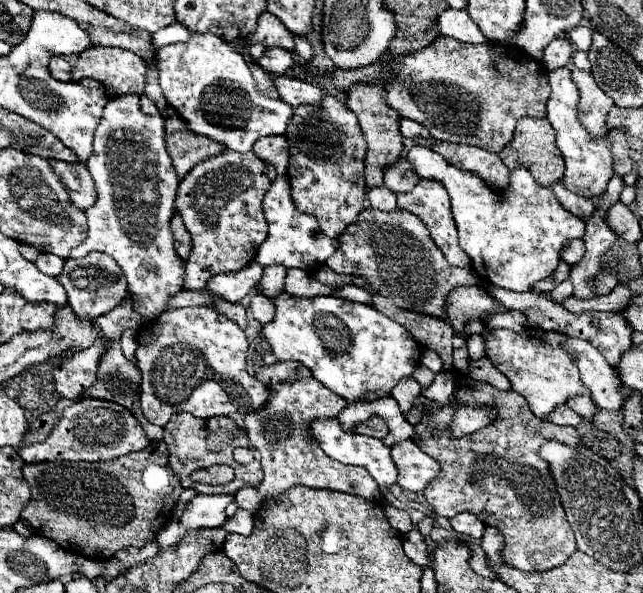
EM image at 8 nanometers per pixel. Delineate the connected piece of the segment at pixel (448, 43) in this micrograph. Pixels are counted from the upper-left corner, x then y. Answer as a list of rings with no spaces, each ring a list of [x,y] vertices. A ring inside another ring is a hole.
[[[439,37],[433,45],[419,49],[417,53],[379,61],[355,71],[335,69],[319,77],[335,81],[341,91],[347,91],[351,85],[365,79],[385,81],[389,105],[399,111],[401,117],[429,127],[433,139],[473,145],[491,153],[499,153],[513,141],[517,119],[547,117],[547,69],[521,49],[501,43],[469,45],[453,37]],[[385,73],[395,73],[395,77],[385,81]]]

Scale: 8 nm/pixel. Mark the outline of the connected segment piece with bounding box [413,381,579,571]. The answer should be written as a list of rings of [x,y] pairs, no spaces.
[[[469,381],[469,383],[461,385],[461,389],[457,391],[457,399],[463,403],[469,403],[469,405],[497,405],[499,415],[497,415],[497,421],[493,421],[493,425],[489,425],[487,429],[479,429],[461,439],[453,439],[453,437],[449,437],[449,433],[445,433],[445,425],[451,421],[453,407],[441,407],[435,411],[427,411],[423,415],[423,419],[415,425],[413,441],[417,443],[417,447],[423,453],[431,455],[441,465],[439,475],[423,491],[425,501],[441,517],[451,519],[451,517],[455,517],[455,513],[467,511],[467,513],[473,513],[487,527],[499,529],[499,533],[505,539],[505,547],[501,549],[501,557],[503,557],[505,565],[511,565],[521,571],[547,571],[547,569],[553,569],[553,567],[565,563],[567,557],[577,551],[575,537],[567,523],[565,511],[557,497],[557,491],[553,487],[553,477],[549,473],[549,467],[539,457],[539,447],[547,441],[559,441],[569,447],[579,445],[579,435],[577,435],[575,427],[559,427],[549,421],[543,421],[533,415],[527,401],[519,393],[499,391],[499,389],[495,389],[487,383],[479,383],[479,381]]]

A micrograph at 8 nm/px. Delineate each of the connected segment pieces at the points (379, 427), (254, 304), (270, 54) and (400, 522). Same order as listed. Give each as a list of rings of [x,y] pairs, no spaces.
[[[371,417],[367,419],[365,423],[359,423],[355,429],[355,433],[361,433],[361,435],[371,435],[371,437],[377,437],[377,439],[383,439],[387,435],[387,425],[383,419],[379,417]]]
[[[253,295],[251,301],[249,301],[249,307],[253,317],[259,321],[262,325],[269,323],[275,316],[275,306],[273,301],[265,295]]]
[[[269,47],[269,49],[265,49],[263,57],[257,63],[271,75],[283,75],[293,67],[293,57],[287,49]]]
[[[385,503],[383,509],[385,509],[385,517],[387,517],[387,521],[393,525],[393,529],[397,529],[399,533],[413,529],[413,521],[411,521],[411,517],[409,517],[407,511],[397,509],[397,507],[389,505],[389,503]]]

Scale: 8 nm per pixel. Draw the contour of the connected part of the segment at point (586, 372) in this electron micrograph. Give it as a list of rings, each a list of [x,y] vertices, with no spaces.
[[[567,337],[565,349],[569,349],[575,355],[581,381],[589,389],[595,405],[599,409],[619,411],[625,403],[625,397],[621,393],[621,379],[615,373],[615,369],[601,357],[601,353],[595,347],[587,345],[585,341]]]

